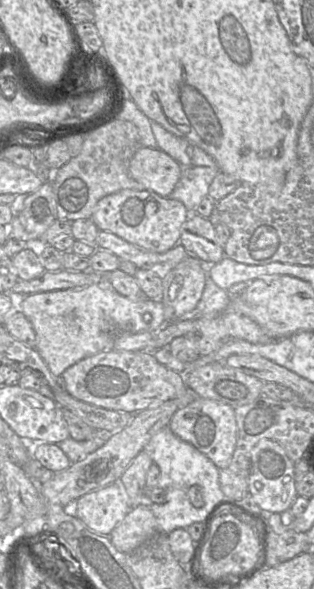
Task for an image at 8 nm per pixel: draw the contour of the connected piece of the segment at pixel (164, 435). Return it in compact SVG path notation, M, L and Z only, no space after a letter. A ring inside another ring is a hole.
M169 427L157 432L143 451L146 451L159 467L158 487L166 494L164 504L153 503L149 506L161 533L169 534L177 528L186 529L194 523L203 523L214 505L226 499L220 488L220 470L217 466L194 446L177 437ZM194 485L199 486L202 492L204 505L200 508L194 507L188 498L188 489Z

